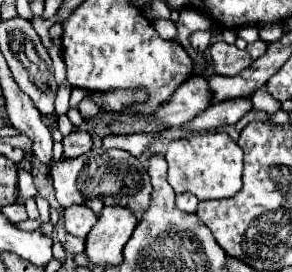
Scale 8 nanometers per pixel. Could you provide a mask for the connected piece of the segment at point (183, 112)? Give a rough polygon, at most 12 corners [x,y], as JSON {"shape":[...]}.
{"shape":[[192,75],[148,117],[180,127],[210,105],[206,79]]}

